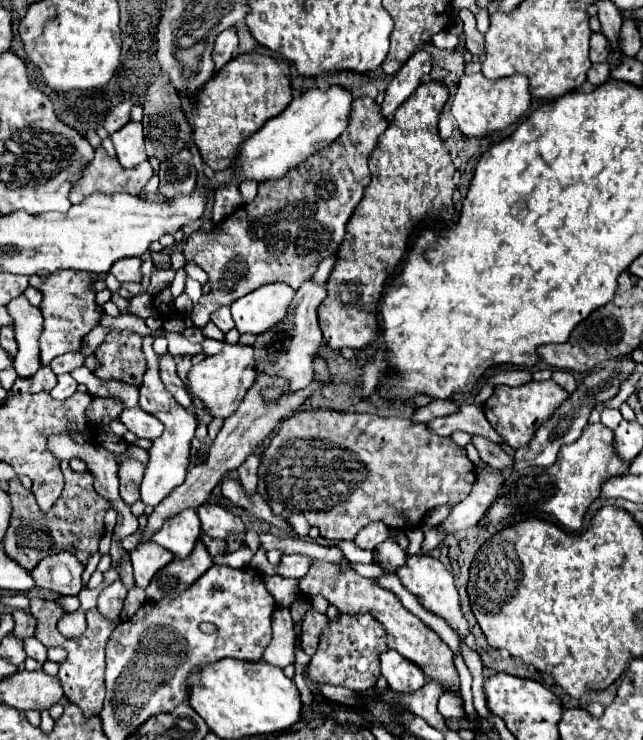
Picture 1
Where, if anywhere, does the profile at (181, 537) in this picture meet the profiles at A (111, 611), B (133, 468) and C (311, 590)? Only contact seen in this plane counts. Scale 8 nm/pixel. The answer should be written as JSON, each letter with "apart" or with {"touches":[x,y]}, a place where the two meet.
{"A":"apart","B":"apart","C":"apart"}

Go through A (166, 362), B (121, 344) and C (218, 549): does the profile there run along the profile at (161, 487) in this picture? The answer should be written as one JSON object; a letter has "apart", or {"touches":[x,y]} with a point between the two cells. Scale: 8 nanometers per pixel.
{"A":{"touches":[167,390]},"B":{"touches":[146,362]},"C":"apart"}

